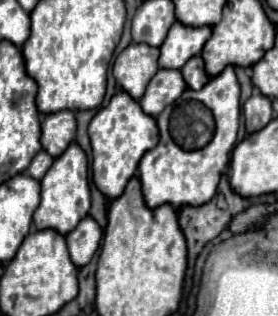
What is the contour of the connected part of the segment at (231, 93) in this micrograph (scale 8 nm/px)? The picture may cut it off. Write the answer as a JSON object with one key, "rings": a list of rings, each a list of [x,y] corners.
{"rings":[[[227,66],[217,78],[211,78],[199,92],[185,90],[181,97],[184,101],[199,100],[213,112],[215,136],[205,148],[185,152],[171,140],[169,134],[161,134],[161,142],[153,150],[145,152],[145,156],[139,162],[139,180],[143,186],[145,204],[149,208],[157,208],[161,204],[181,208],[181,206],[201,206],[209,202],[217,190],[221,172],[229,164],[229,154],[237,142],[241,104],[239,104],[239,82],[233,72],[233,66]]]}

